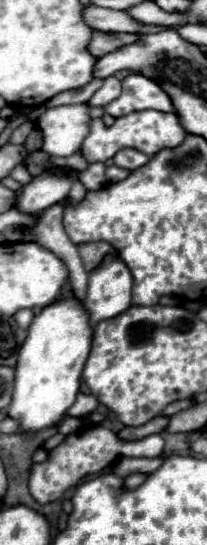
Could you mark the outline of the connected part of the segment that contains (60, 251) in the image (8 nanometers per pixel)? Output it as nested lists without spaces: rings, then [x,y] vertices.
[[[61,200],[57,204],[53,204],[43,216],[41,222],[35,226],[35,238],[33,242],[39,242],[41,246],[53,250],[59,258],[65,260],[69,272],[71,272],[71,286],[75,292],[75,298],[79,302],[85,300],[87,294],[87,278],[89,274],[85,272],[77,246],[69,240],[69,236],[63,230],[61,218],[63,218],[63,210],[65,210],[67,200]]]

